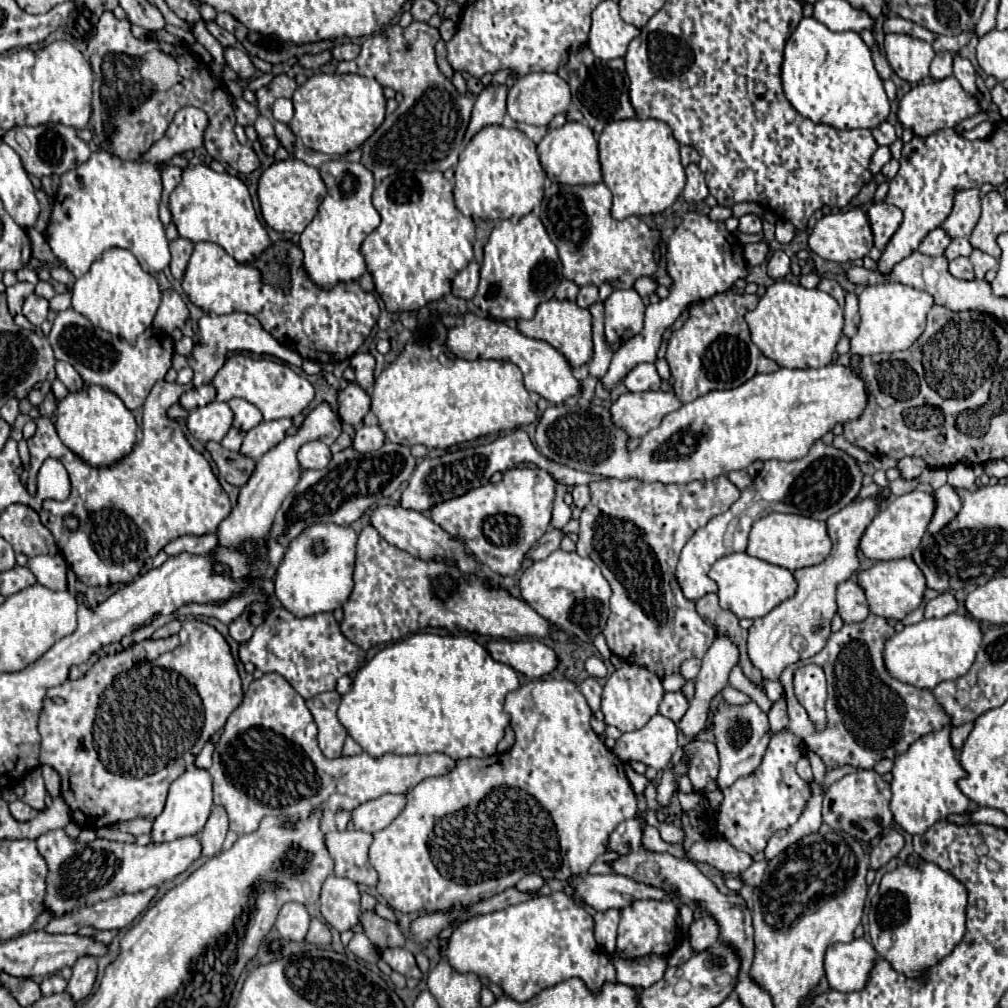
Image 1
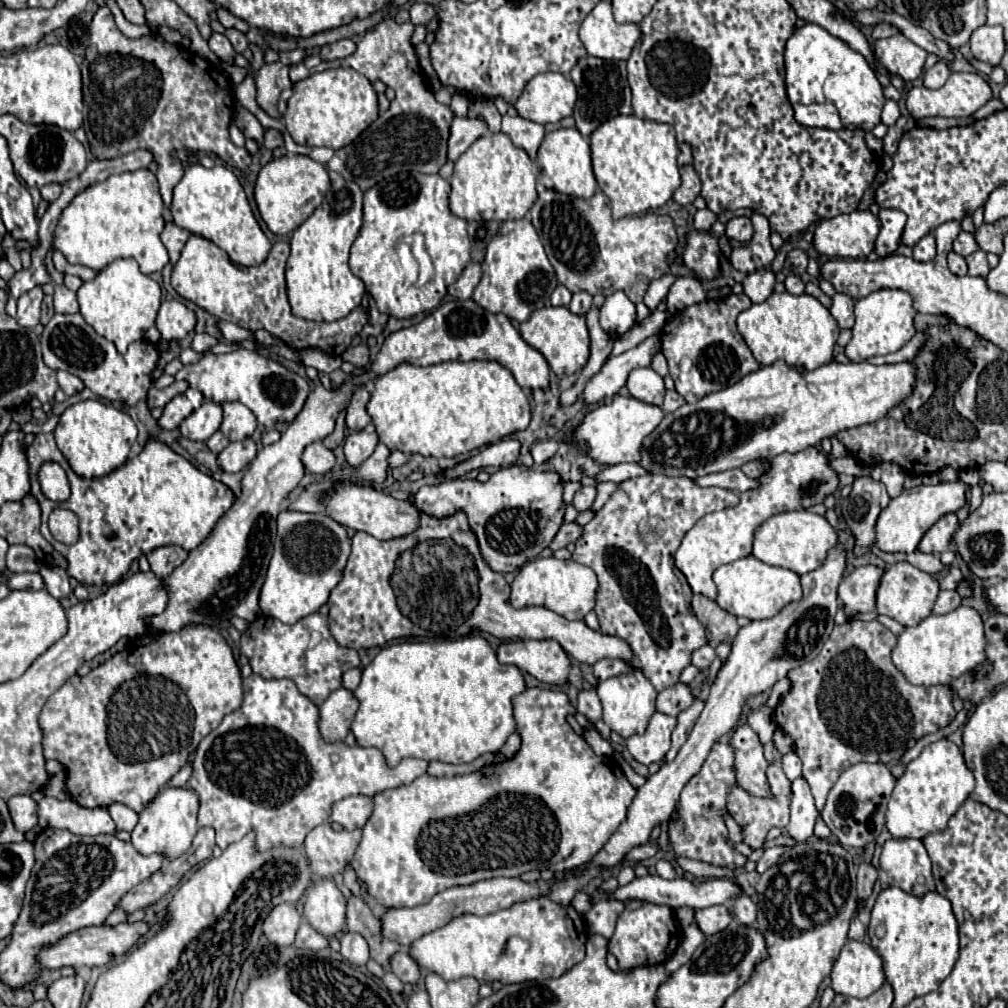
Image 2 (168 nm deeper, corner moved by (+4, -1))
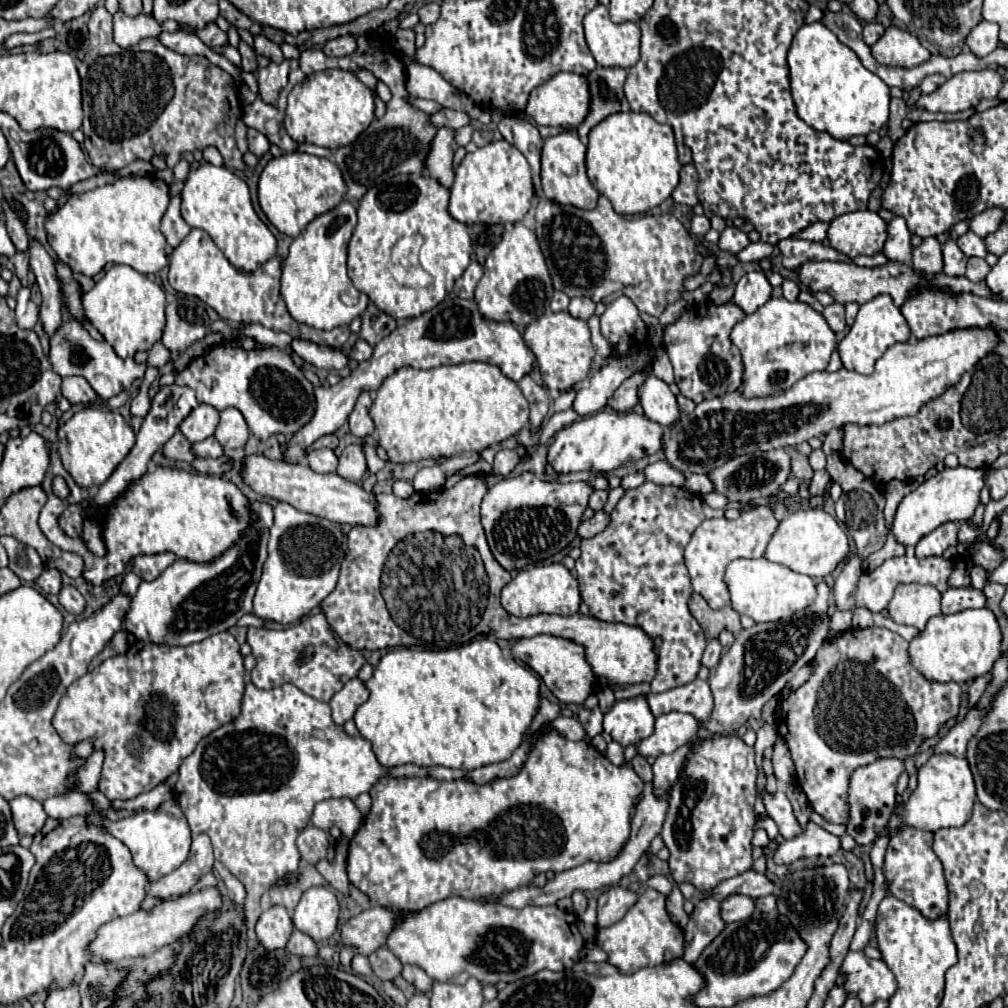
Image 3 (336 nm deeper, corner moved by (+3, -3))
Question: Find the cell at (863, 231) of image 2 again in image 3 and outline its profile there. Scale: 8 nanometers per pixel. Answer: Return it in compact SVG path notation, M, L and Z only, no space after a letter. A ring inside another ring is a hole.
M870 209L844 213L838 219L834 219L828 229L830 247L838 249L840 253L852 259L856 255L880 253L886 237L888 237L886 221Z

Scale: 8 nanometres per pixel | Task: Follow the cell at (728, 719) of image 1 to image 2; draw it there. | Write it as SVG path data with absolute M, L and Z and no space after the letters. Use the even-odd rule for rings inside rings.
M743 723L735 727L729 745L735 751L737 785L757 797L769 795L769 785L765 779L767 759L763 755L763 745L759 741L759 735L747 723Z

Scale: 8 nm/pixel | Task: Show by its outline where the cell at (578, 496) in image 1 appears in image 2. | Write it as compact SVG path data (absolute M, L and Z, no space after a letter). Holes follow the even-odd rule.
M581 487L577 493L575 493L575 499L573 499L573 505L577 511L587 511L595 499L597 491L595 487Z

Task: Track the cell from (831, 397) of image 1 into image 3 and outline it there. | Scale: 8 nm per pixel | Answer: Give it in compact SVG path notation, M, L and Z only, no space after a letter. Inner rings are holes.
M966 327L966 329L952 329L944 335L932 335L926 339L918 339L914 343L896 343L890 347L878 361L876 369L870 375L860 375L856 371L840 369L836 373L820 371L802 377L794 383L786 393L764 397L764 399L744 399L740 391L728 393L718 399L702 401L696 405L694 413L682 413L682 419L670 427L664 427L664 453L668 463L686 473L710 473L714 467L720 467L732 457L748 455L754 451L770 451L778 447L794 447L810 437L822 437L834 427L842 427L848 423L858 425L884 425L898 417L916 415L928 401L938 399L948 387L954 387L958 379L970 371L980 359L994 353L1000 345L1000 335L992 327Z

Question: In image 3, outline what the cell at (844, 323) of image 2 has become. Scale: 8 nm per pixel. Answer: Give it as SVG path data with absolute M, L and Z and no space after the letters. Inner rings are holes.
M832 303L832 305L828 305L826 309L824 309L824 319L826 319L826 323L830 325L830 329L834 331L834 333L840 333L840 331L844 331L844 327L846 327L846 319L844 319L844 305L840 305L840 303Z

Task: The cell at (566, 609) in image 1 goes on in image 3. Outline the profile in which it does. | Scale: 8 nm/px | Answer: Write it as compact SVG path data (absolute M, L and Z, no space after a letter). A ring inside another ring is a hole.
M536 565L520 571L504 589L502 589L502 607L514 617L532 617L540 613L556 615L574 615L580 607L580 591L576 577L562 565Z

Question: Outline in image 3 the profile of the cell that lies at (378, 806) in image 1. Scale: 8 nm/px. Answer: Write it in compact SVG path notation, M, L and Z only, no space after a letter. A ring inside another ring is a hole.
M326 799L314 807L310 823L324 831L338 827L348 839L352 839L362 823L362 813L350 799Z

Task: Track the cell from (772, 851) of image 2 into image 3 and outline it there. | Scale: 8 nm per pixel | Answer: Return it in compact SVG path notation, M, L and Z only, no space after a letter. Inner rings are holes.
M808 821L804 831L792 839L784 841L774 853L776 863L794 863L800 857L832 857L840 849L840 837L828 833L820 825Z

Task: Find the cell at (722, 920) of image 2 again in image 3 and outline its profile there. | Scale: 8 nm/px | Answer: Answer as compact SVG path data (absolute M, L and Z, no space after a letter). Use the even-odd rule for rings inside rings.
M730 895L722 901L722 919L726 923L748 919L756 911L756 899L750 895Z

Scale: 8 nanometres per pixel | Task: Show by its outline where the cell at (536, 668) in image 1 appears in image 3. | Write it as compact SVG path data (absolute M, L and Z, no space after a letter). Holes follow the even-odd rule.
M536 635L530 639L518 639L512 647L512 653L516 659L526 663L532 671L536 671L546 687L562 701L562 703L584 703L588 695L598 693L600 685L598 679L586 661L584 647L564 639L564 637L554 637L554 635Z

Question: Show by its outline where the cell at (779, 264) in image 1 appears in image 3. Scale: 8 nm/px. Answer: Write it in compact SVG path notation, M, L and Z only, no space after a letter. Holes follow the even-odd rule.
M752 271L752 273L746 273L736 283L732 303L738 305L746 315L750 315L770 299L770 293L772 293L772 287L766 275L762 271Z

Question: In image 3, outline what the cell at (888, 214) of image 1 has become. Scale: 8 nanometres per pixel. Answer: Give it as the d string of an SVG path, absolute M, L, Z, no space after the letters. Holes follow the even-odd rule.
M894 217L888 223L888 239L884 245L884 255L890 261L898 263L910 263L912 255L912 235L906 227L906 221L902 217Z

